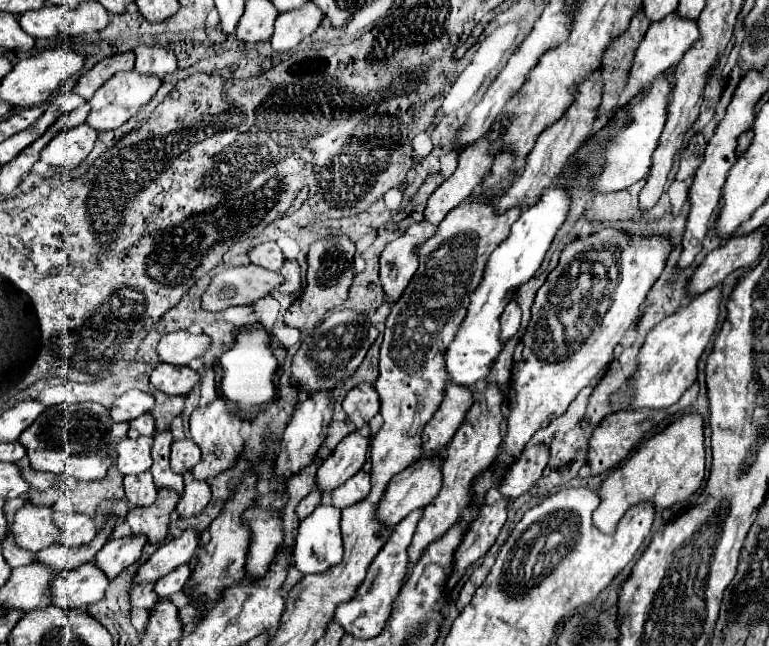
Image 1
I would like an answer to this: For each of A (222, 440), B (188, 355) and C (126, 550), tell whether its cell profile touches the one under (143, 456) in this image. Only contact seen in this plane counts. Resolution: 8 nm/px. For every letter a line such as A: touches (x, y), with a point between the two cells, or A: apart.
A: apart
B: apart
C: apart

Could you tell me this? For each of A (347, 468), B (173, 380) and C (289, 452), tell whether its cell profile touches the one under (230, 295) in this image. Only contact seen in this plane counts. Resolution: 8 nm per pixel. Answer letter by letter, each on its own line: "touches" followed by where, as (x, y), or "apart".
A: apart
B: apart
C: apart

